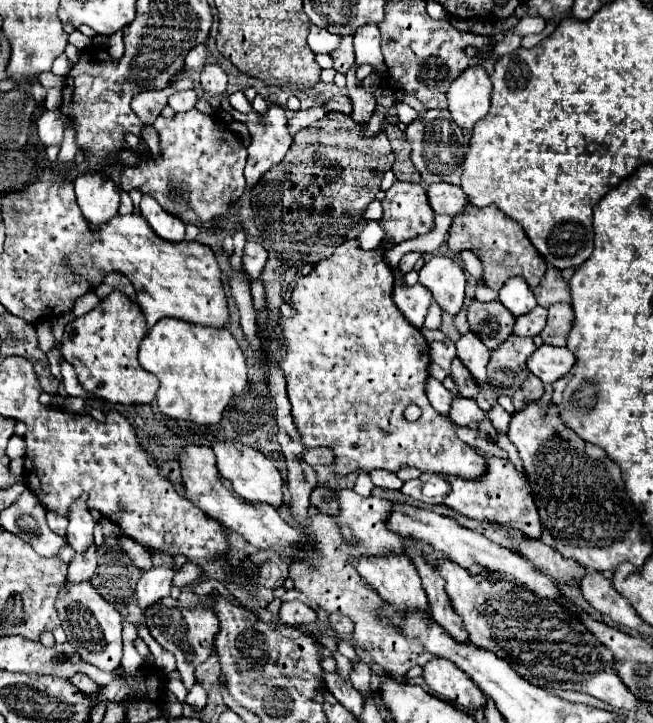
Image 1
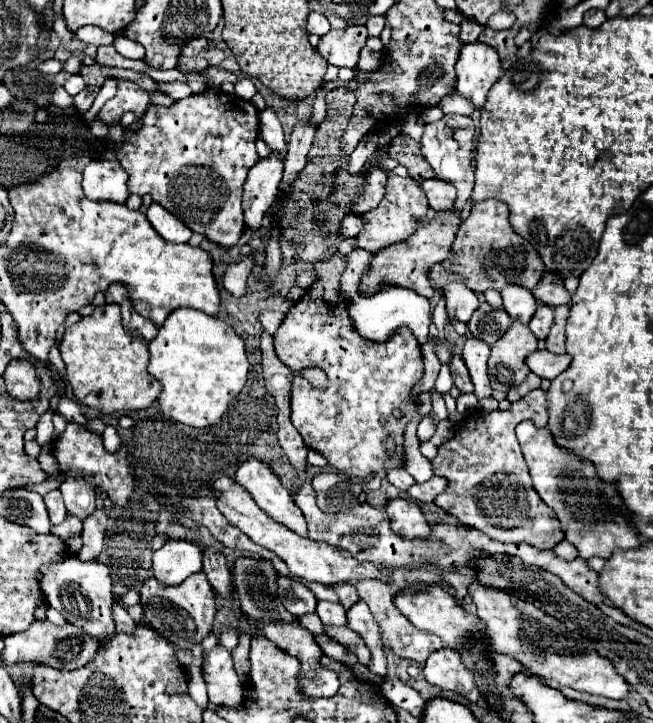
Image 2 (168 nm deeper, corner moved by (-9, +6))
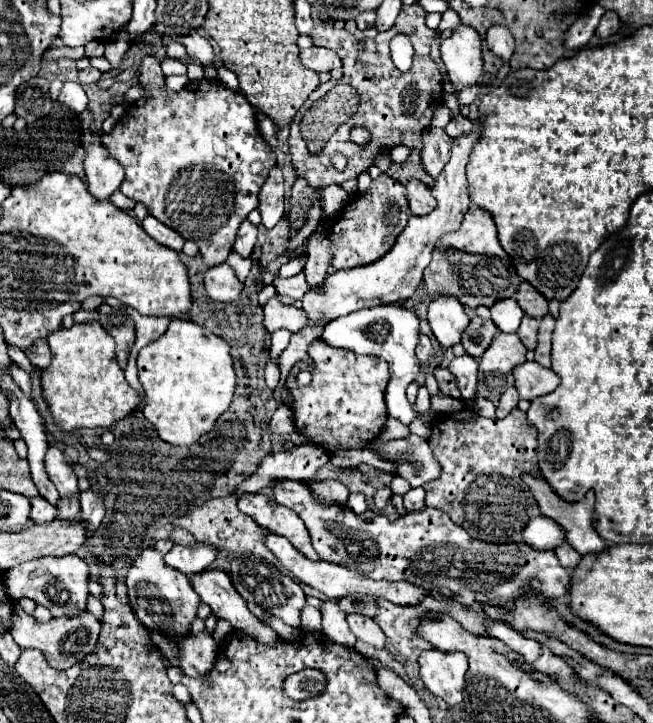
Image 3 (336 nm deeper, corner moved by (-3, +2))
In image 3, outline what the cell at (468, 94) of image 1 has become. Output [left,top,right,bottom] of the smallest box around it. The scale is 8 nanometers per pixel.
[441,24,483,90]

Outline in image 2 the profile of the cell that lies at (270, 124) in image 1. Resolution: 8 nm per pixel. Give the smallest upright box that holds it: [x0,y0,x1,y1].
[243,150,283,228]

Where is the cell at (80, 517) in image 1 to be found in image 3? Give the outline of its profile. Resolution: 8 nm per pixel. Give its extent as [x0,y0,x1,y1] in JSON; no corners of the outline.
[45,446,77,496]

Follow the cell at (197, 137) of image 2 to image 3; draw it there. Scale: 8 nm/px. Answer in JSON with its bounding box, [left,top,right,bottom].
[103,56,277,268]

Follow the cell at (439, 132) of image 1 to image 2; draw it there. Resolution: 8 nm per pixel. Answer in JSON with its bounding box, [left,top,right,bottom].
[421,114,475,214]

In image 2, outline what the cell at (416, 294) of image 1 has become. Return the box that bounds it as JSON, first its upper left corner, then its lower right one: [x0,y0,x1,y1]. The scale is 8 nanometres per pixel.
[347,286,431,344]

